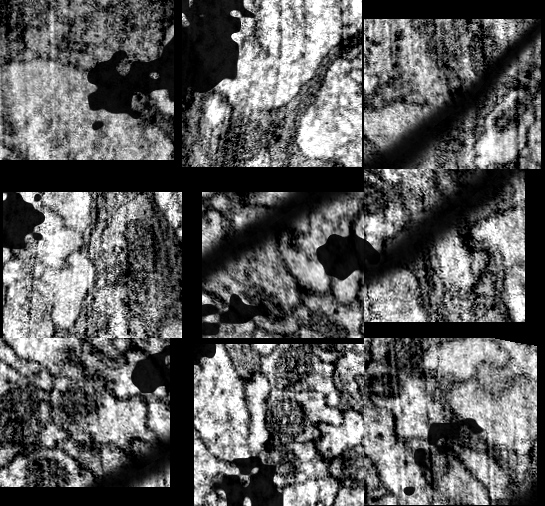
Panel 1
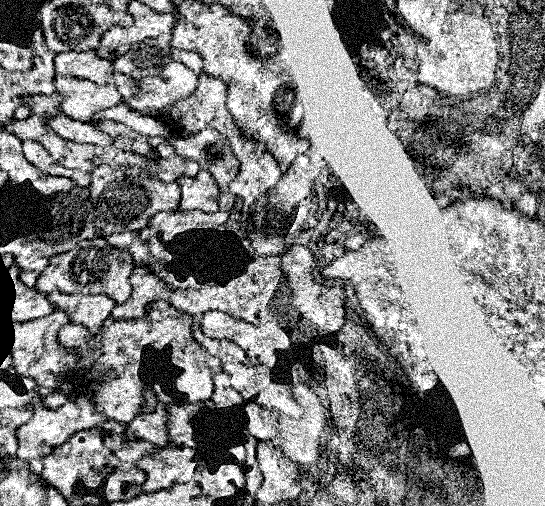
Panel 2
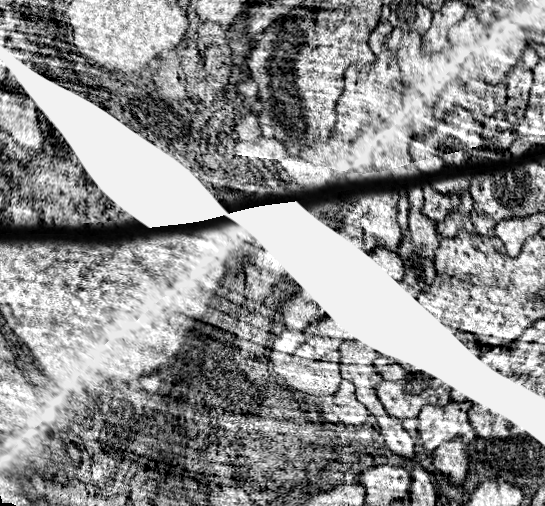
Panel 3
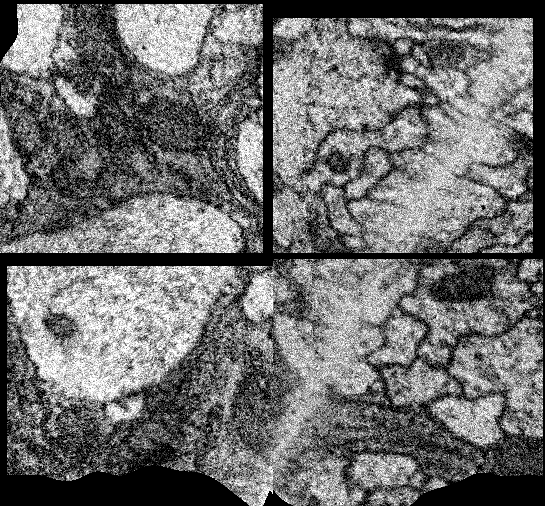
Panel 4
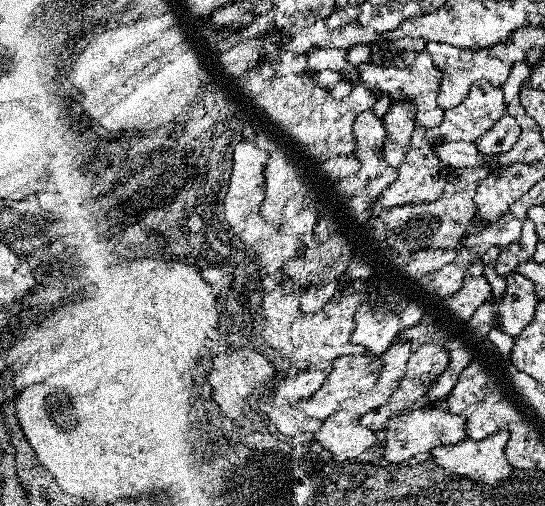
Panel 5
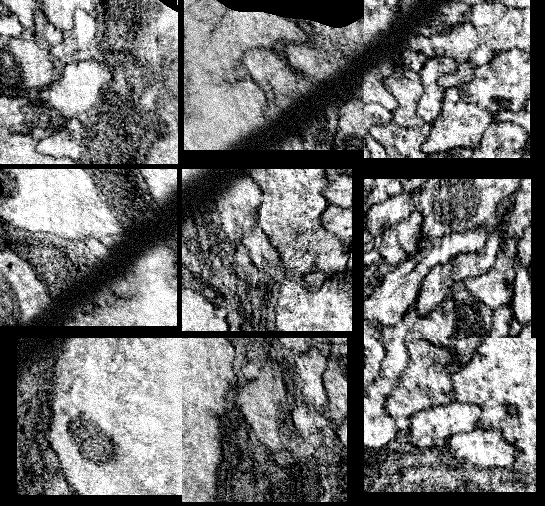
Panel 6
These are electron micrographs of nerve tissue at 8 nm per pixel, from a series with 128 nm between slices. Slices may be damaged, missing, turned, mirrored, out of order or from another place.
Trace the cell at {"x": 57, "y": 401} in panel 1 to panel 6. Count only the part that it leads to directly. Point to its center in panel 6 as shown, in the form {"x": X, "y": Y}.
{"x": 460, "y": 125}

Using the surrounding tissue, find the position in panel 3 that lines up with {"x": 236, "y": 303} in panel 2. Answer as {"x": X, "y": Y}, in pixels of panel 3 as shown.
{"x": 380, "y": 227}

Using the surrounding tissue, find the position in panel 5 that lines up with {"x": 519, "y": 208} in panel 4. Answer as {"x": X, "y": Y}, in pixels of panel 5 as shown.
{"x": 454, "y": 254}

